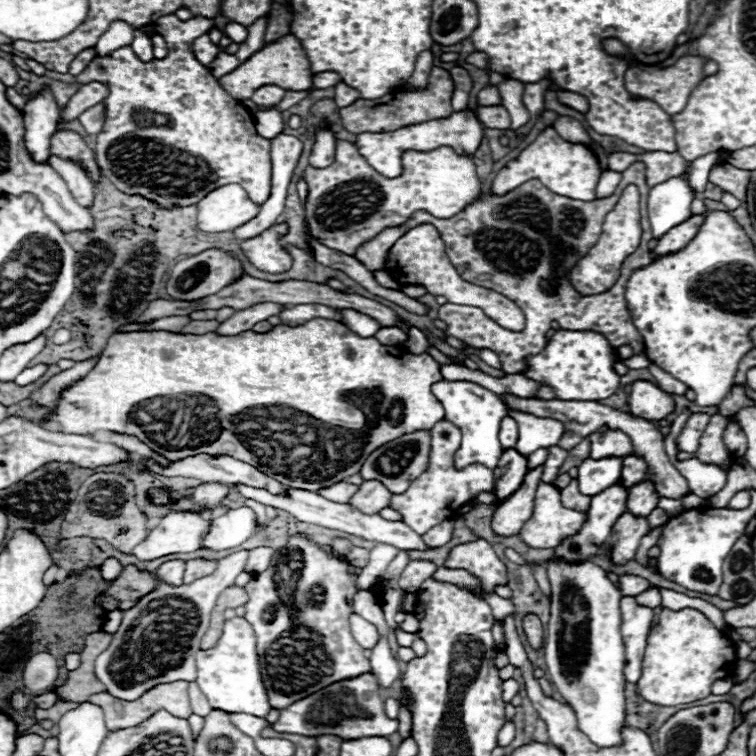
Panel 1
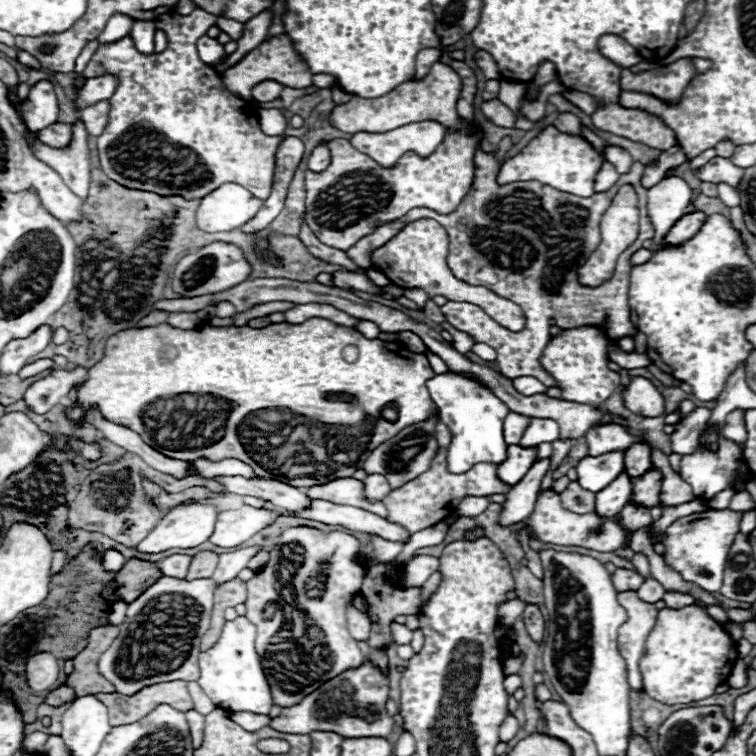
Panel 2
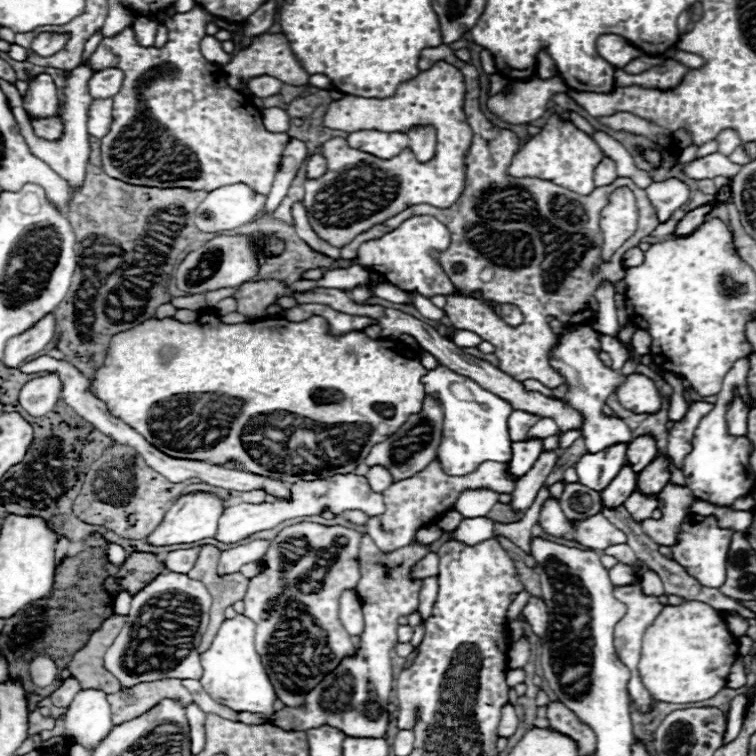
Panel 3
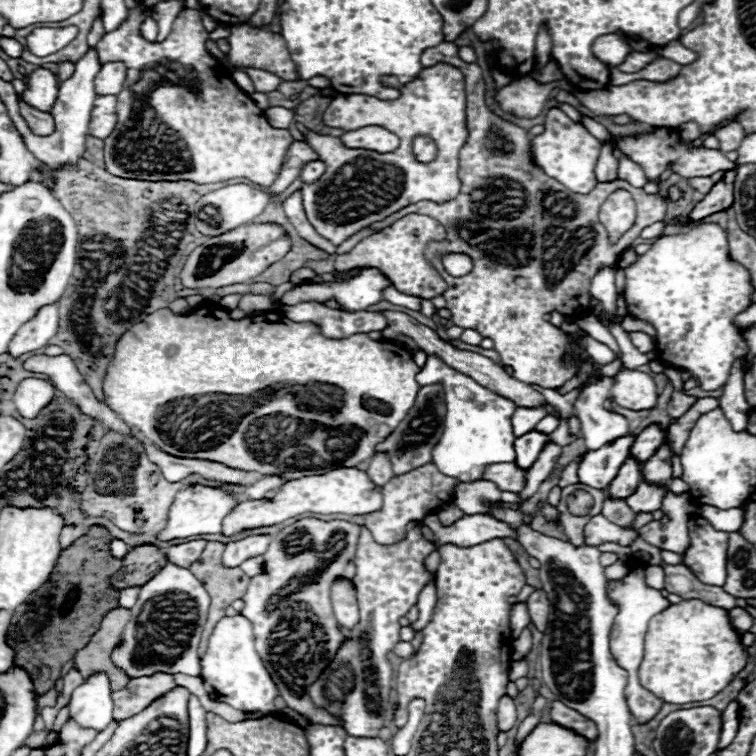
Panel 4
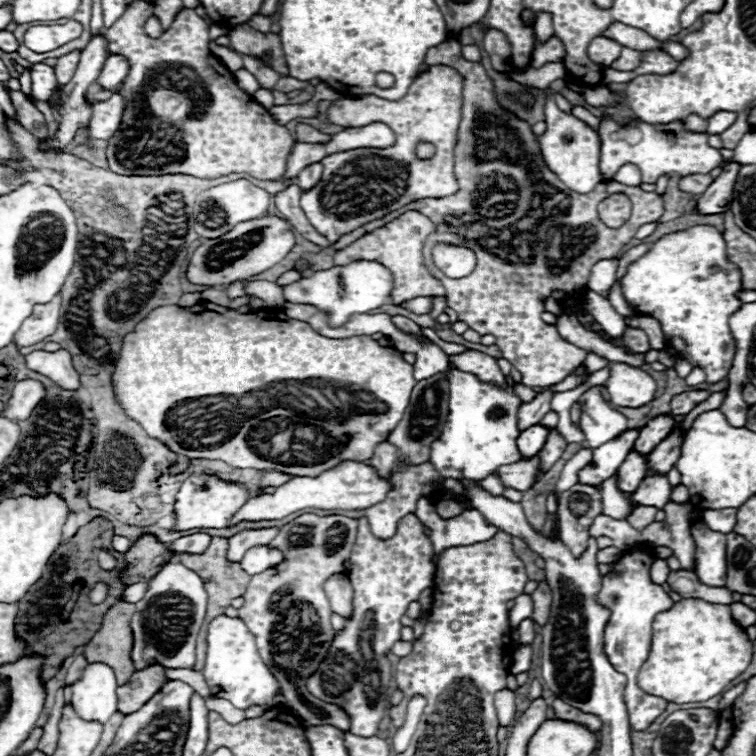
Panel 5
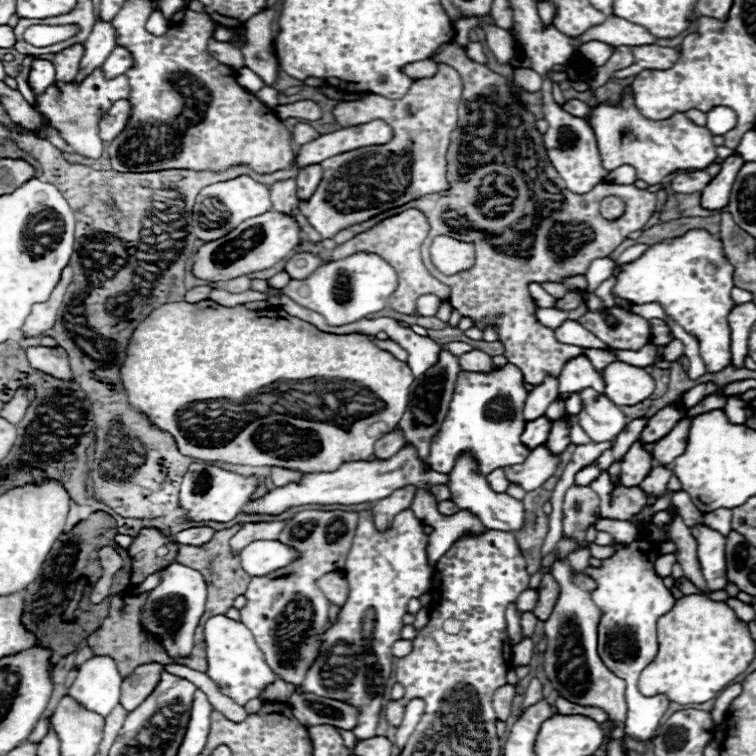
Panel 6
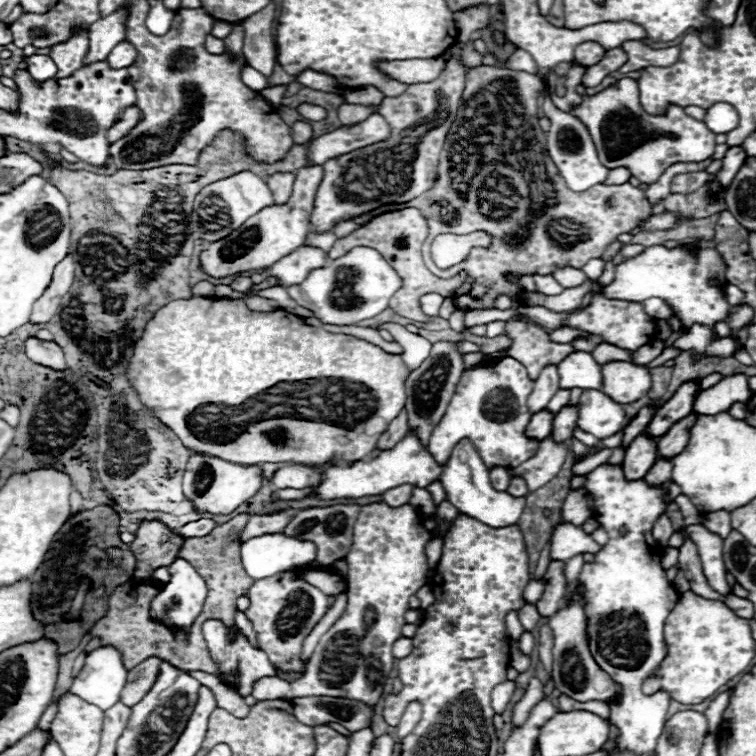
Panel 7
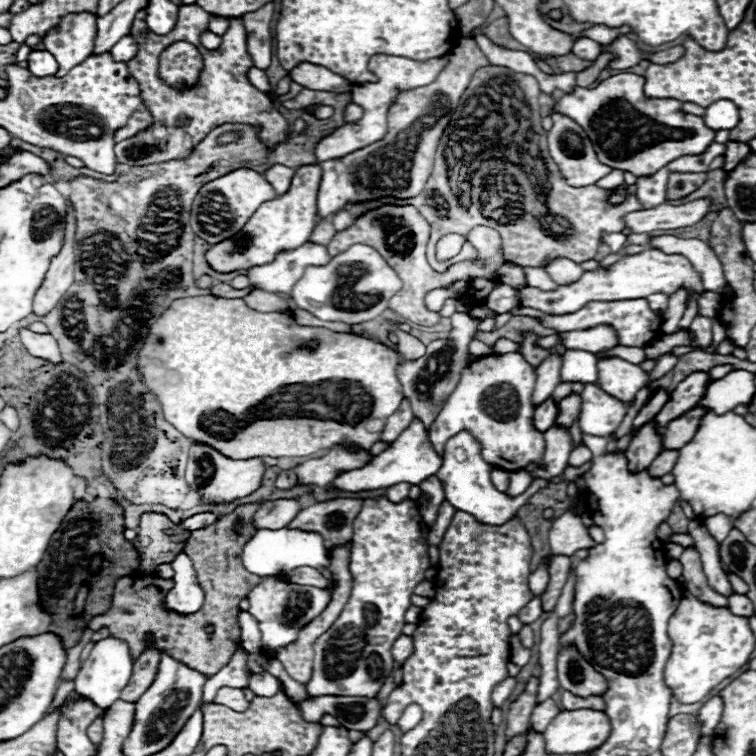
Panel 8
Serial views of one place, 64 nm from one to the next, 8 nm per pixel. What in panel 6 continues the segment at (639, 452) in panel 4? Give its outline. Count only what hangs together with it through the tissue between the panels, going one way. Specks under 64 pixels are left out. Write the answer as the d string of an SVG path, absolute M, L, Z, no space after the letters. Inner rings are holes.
M676 404L660 410L660 412L654 414L654 416L648 420L648 424L644 426L644 430L642 430L642 434L640 434L640 442L642 442L644 446L650 446L650 444L658 442L660 438L664 438L664 436L676 426L678 420L684 418L684 414L686 414L686 412L680 410L680 408L676 408Z

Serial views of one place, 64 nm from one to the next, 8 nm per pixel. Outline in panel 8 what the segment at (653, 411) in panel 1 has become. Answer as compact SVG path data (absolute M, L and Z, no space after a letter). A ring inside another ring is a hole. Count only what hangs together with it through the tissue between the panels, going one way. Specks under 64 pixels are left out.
M622 358L598 360L598 386L606 394L622 402L630 402L636 398L638 390L642 390L646 384L648 372L644 372L640 366L632 366Z

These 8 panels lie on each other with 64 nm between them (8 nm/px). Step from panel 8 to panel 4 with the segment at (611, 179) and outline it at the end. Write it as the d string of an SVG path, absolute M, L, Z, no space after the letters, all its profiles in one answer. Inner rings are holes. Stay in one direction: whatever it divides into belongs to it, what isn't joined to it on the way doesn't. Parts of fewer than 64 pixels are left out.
M616 150L614 156L618 158L618 178L630 182L630 184L636 186L636 188L644 188L644 184L648 182L646 176L644 176L644 170L642 170L636 162L632 162L632 160L630 160L624 152L620 152L620 150Z

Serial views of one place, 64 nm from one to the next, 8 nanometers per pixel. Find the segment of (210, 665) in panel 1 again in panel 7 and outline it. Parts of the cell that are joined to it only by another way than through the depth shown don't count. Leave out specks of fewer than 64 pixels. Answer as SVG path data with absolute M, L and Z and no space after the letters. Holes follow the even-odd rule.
M208 620L208 622L204 622L202 632L204 632L204 640L206 640L208 650L210 650L210 658L214 660L214 664L218 668L216 676L230 676L230 674L234 674L238 678L238 684L234 686L234 690L242 698L246 698L246 696L252 694L254 682L258 682L260 678L266 678L266 676L274 676L276 674L276 670L268 662L268 656L262 650L254 648L248 642L248 638L242 634L240 628L236 628L236 638L234 640L230 638L230 630L224 626L222 620Z

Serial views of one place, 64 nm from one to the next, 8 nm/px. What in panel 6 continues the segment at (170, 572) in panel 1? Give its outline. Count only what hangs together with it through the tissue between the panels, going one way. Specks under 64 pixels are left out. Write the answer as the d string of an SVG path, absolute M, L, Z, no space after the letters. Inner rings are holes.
M188 528L184 532L178 532L174 536L174 540L178 542L178 546L184 546L184 544L190 544L190 546L204 546L210 538L212 538L212 530L210 528Z

